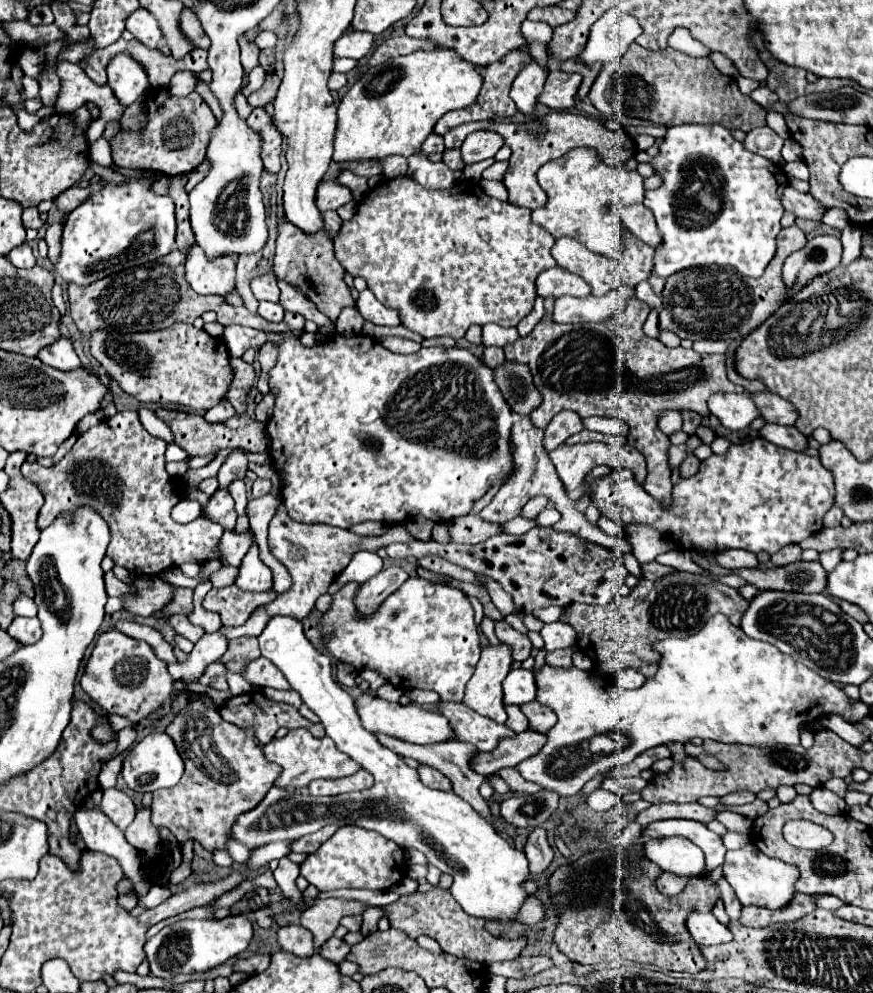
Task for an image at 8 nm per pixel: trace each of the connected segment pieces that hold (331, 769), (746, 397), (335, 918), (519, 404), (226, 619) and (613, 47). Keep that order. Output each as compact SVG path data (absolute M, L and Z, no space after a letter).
M291 729L285 737L281 739L271 739L267 745L261 747L263 755L269 761L275 761L277 765L281 765L281 773L279 779L275 779L275 787L307 787L313 779L337 779L337 777L347 777L353 775L357 769L361 769L349 755L341 753L335 743L329 737L317 739L313 737L307 729Z
M715 393L707 401L707 407L711 415L719 417L721 425L729 431L743 431L755 417L759 417L759 411L749 393Z
M319 899L315 905L301 913L301 925L307 927L315 937L315 951L333 937L333 931L339 927L341 917L363 913L365 903L349 899Z
M505 361L503 365L495 367L493 377L495 377L495 383L499 385L505 401L509 403L509 407L515 413L529 415L541 403L541 395L535 389L531 371L525 367L525 363Z
M235 585L223 589L211 589L203 607L209 611L217 611L221 615L223 625L243 625L245 619L263 603L271 603L275 599L275 591L269 593L247 593L237 589Z
M617 7L609 9L599 21L593 23L589 41L579 59L585 65L615 61L639 35L641 27L633 15L621 13Z

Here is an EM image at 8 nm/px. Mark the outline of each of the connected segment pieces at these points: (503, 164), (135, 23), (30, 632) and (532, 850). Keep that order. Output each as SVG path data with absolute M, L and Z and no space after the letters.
M495 161L491 167L487 167L483 171L483 179L495 179L495 181L501 181L505 171L507 171L507 161Z
M139 7L139 11L133 11L127 17L125 29L131 31L137 41L141 41L143 45L147 45L151 49L157 49L157 45L159 45L159 41L163 37L159 27L157 27L157 21L153 19L153 15L149 11L141 9L141 7Z
M15 617L7 633L21 645L31 645L41 639L41 623L37 617Z
M537 827L531 831L527 845L525 845L525 855L529 859L529 869L531 873L541 873L549 867L551 859L553 859L553 851L547 845L547 835L545 829Z

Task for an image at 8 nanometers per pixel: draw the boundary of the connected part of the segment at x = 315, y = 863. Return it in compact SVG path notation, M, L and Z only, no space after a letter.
M343 825L335 831L335 835L331 835L331 839L327 839L319 847L319 851L311 853L299 867L301 875L323 893L341 887L381 891L393 887L397 881L405 877L407 861L405 861L405 851L397 843L385 839L383 835L367 831L363 827Z

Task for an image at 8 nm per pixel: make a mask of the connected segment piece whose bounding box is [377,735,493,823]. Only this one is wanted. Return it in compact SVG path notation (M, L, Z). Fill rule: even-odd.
M377 735L379 741L389 747L391 751L395 751L397 755L401 757L411 757L419 763L425 763L429 767L435 767L439 769L445 777L449 777L451 785L453 785L453 791L465 799L483 819L489 819L489 823L493 823L493 815L489 811L489 805L487 801L479 795L479 785L485 781L483 775L471 771L471 755L475 755L475 747L471 747L471 743L463 743L463 741L449 741L449 743L435 743L435 745L413 745L413 743L407 743L407 741L401 741L397 737L387 737L387 735Z

